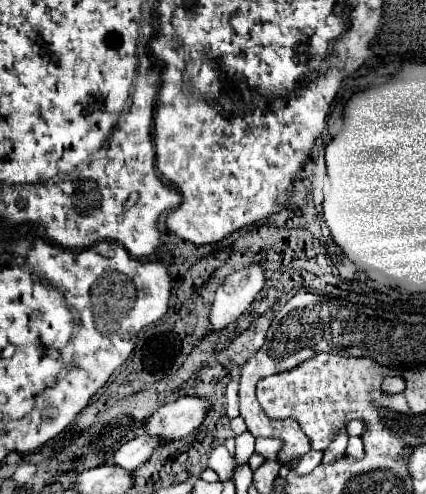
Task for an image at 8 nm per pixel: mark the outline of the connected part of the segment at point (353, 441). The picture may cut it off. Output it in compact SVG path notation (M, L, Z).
M351 436L351 438L349 438L349 446L347 446L345 456L363 458L363 442L361 442L361 438L357 438L357 436Z

